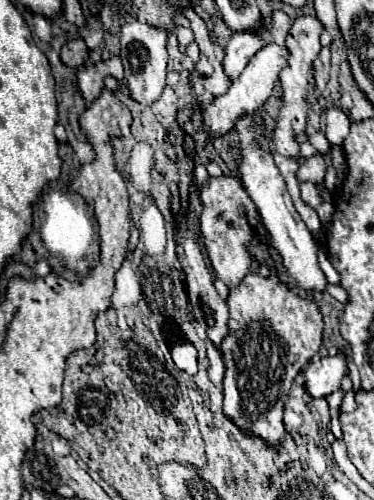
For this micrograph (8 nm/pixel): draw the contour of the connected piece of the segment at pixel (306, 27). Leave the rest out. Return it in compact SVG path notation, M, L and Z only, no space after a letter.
M300 16L294 20L294 26L290 30L290 36L286 38L286 48L290 50L290 62L288 68L280 72L280 84L284 88L284 104L278 116L278 126L274 130L274 142L280 154L284 156L298 156L298 144L294 142L294 134L304 132L306 126L306 116L308 116L308 106L306 106L306 90L310 84L310 70L312 62L318 58L322 46L320 46L320 34L322 34L322 24L318 22L316 16Z

